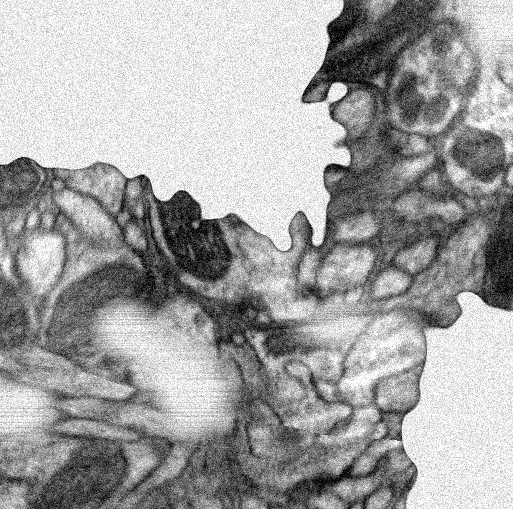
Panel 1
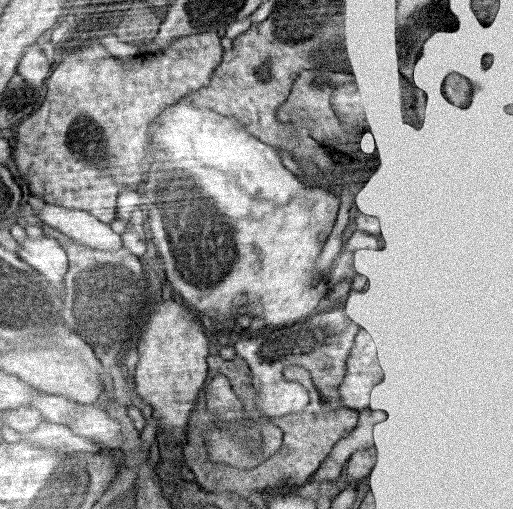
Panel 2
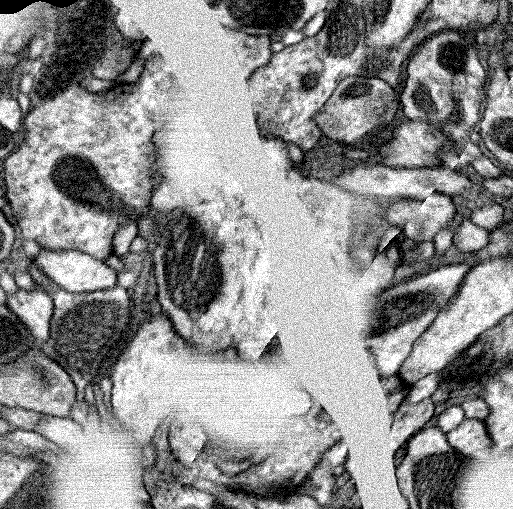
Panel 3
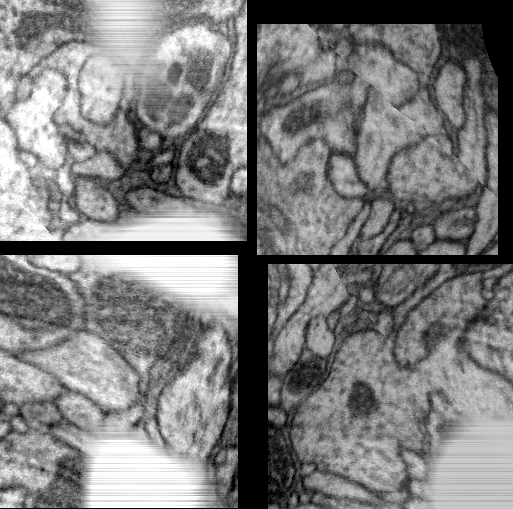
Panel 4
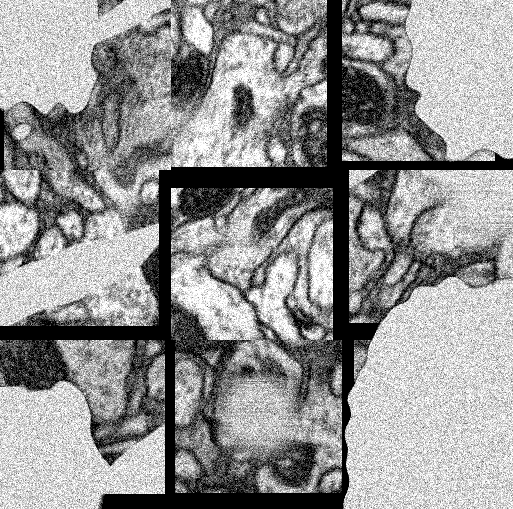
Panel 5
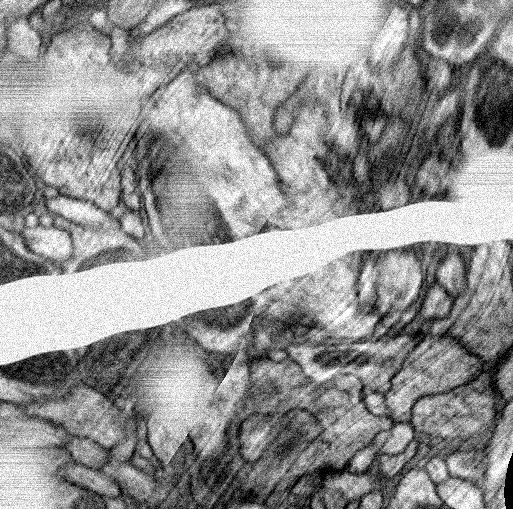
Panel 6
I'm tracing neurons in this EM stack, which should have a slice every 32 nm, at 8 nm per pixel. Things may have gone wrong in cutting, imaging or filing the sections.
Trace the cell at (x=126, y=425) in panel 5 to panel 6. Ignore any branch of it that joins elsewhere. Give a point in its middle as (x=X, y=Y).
(x=216, y=214)

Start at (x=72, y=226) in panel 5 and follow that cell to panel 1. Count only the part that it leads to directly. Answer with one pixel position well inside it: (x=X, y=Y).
(x=418, y=256)

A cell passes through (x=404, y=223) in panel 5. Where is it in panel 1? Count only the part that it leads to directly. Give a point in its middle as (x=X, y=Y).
(x=400, y=340)

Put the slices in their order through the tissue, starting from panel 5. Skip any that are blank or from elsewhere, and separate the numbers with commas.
5, 4, 6, 1, 2, 3

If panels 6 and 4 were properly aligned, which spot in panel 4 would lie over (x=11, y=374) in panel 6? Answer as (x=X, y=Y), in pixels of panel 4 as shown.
(x=5, y=315)

